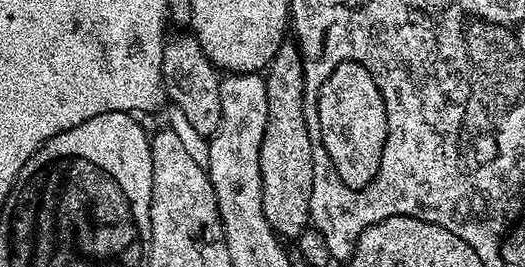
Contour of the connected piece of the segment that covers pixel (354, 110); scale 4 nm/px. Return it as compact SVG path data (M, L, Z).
M344 61L327 77L316 97L318 136L323 140L332 166L348 187L361 189L377 174L388 134L388 112L381 91L366 67L357 61Z

